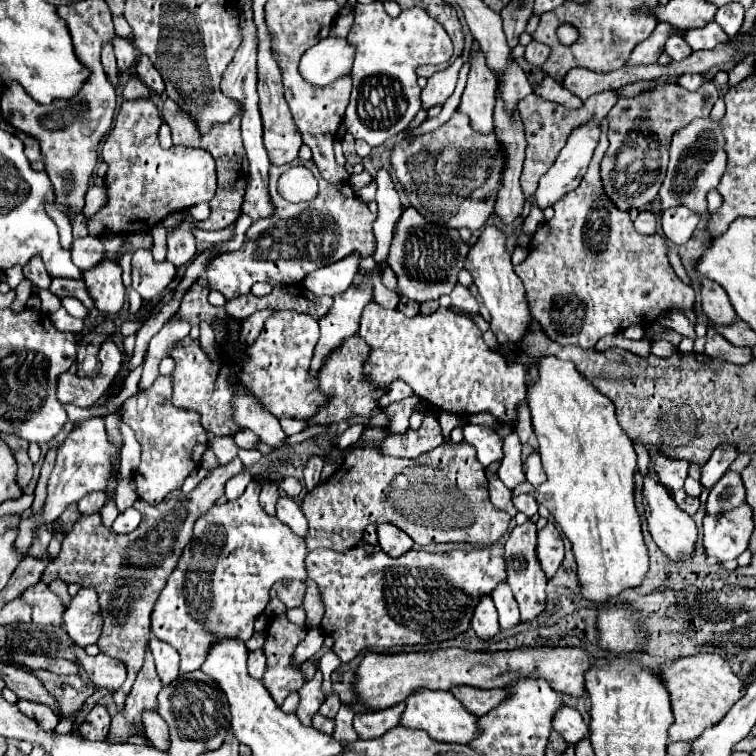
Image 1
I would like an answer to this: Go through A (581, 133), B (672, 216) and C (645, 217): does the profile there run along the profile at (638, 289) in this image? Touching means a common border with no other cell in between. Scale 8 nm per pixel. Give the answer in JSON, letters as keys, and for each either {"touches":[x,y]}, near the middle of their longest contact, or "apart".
{"A":{"touches":[587,167]},"B":{"touches":[663,235]},"C":{"touches":[641,233]}}

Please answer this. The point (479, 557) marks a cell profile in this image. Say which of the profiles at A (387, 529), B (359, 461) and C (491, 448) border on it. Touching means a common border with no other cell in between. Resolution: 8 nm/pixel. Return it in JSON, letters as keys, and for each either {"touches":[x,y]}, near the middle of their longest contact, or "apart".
{"A":{"touches":[393,556]},"B":{"touches":[335,550]},"C":"apart"}

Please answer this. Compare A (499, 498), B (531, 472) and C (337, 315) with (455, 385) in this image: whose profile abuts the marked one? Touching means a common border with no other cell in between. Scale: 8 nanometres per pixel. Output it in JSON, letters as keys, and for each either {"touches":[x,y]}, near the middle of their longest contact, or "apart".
{"A":{"touches":[501,479]},"B":{"touches":[523,471]},"C":{"touches":[362,314]}}

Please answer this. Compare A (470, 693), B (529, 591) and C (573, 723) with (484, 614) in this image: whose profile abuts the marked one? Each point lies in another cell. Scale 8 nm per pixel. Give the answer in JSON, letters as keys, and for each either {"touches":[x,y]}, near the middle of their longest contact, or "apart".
{"A":"apart","B":"apart","C":"apart"}

